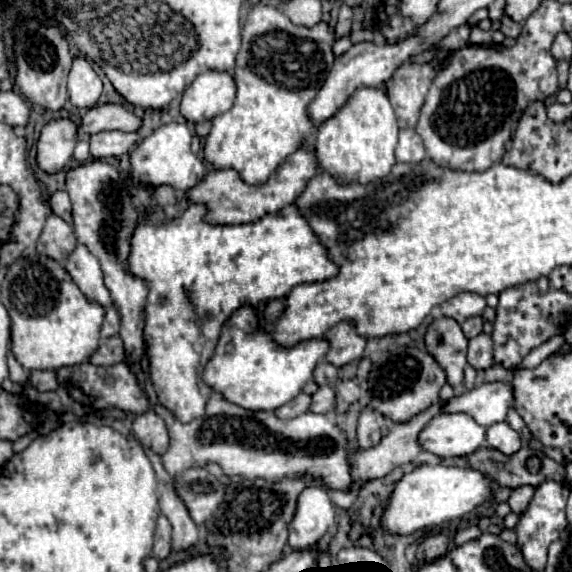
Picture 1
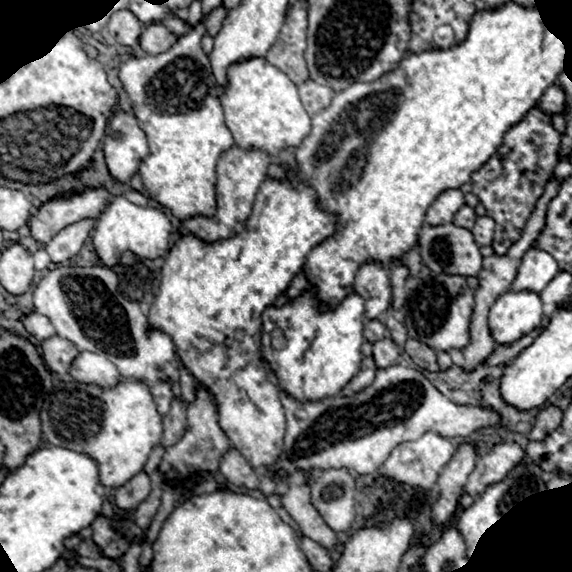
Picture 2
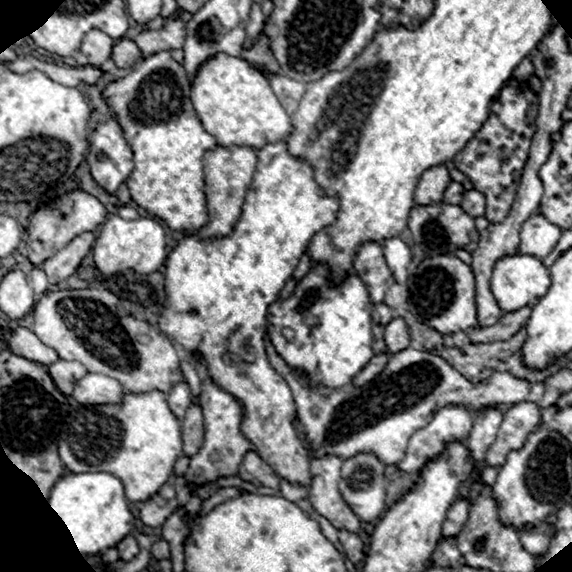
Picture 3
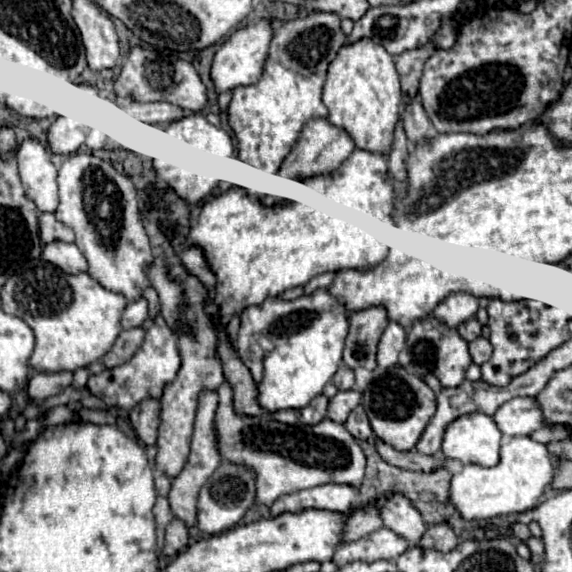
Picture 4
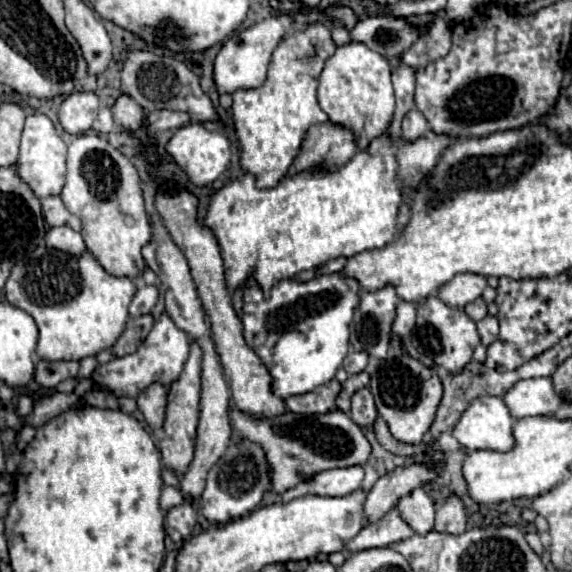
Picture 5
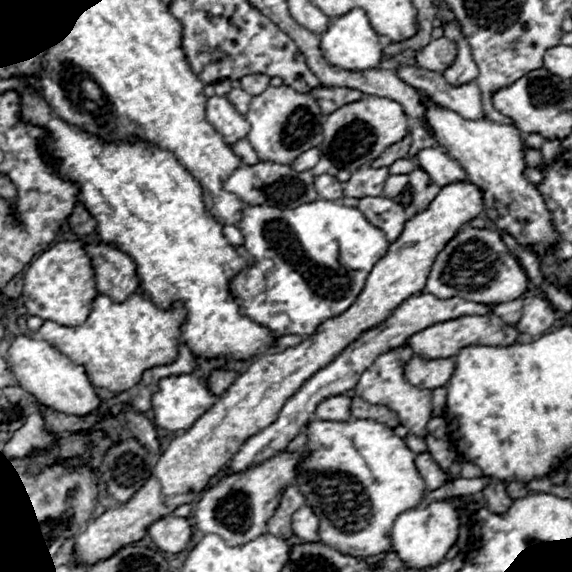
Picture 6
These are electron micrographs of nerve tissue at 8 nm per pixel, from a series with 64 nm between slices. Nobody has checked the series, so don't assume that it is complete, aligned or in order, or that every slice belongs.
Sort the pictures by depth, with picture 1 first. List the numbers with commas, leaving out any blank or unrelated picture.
1, 2, 3, 4, 5, 6

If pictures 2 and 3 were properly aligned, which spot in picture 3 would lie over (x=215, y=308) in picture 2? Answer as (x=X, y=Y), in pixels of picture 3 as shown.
(x=218, y=317)

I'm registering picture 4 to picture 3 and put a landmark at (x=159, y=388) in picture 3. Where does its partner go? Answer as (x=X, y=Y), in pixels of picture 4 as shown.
(x=119, y=297)

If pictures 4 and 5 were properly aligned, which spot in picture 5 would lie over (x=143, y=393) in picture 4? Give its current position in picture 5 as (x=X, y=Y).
(x=147, y=383)

